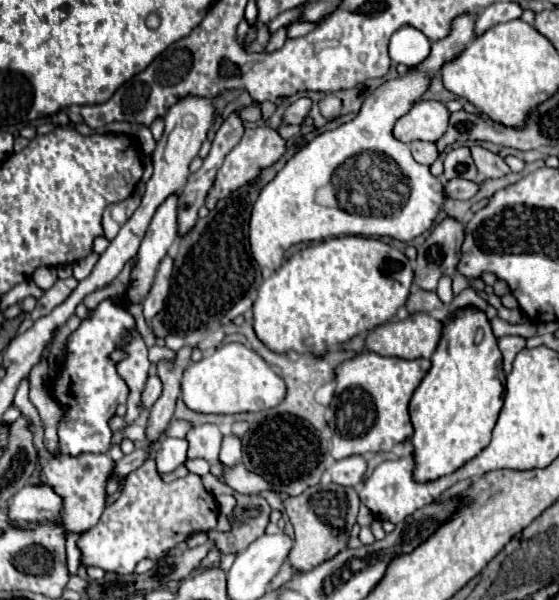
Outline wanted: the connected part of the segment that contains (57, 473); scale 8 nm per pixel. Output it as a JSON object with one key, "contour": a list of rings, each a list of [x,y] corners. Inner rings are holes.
{"contour":[[[34,436],[34,444],[40,452],[40,460],[44,464],[44,482],[52,488],[56,488],[56,492],[60,492],[60,498],[64,500],[62,510],[58,512],[56,518],[52,518],[54,524],[60,524],[64,528],[64,536],[74,534],[74,532],[86,532],[88,528],[92,528],[102,510],[104,510],[104,500],[106,500],[106,482],[110,478],[110,474],[114,472],[114,460],[106,454],[82,454],[82,456],[58,456],[52,458],[44,446],[40,436]]]}

